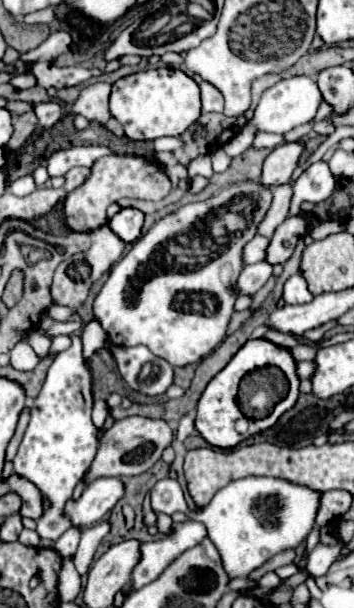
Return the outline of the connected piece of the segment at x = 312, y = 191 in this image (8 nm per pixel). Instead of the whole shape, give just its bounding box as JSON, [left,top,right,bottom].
[289,161,335,216]

